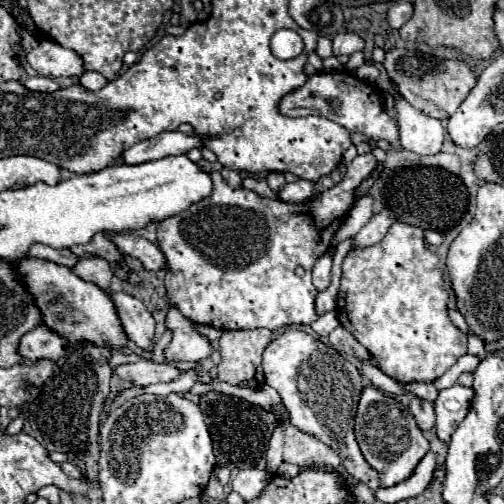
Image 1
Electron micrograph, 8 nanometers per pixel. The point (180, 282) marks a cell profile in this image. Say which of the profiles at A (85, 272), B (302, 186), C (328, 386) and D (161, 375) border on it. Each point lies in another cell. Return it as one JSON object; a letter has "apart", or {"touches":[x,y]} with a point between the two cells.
{"A":"apart","B":{"touches":[294,202]},"C":{"touches":[286,327]},"D":"apart"}

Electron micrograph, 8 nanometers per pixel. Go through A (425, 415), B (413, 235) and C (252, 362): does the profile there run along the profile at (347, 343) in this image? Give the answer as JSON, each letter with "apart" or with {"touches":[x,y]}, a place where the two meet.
{"A":"apart","B":{"touches":[356,339]},"C":"apart"}

